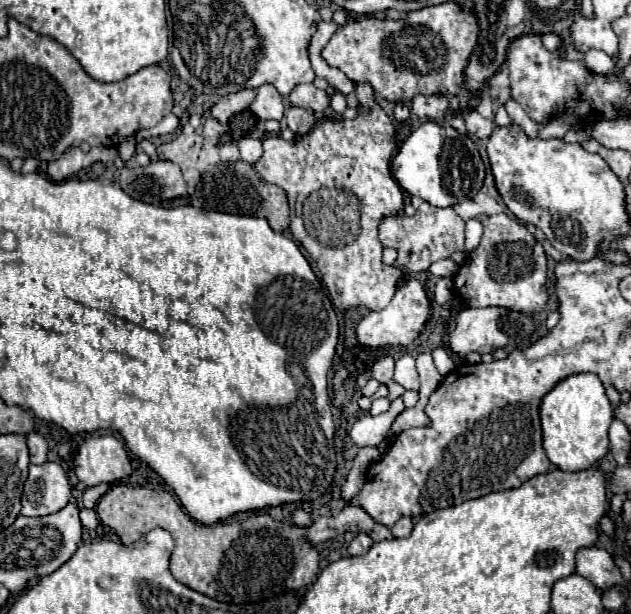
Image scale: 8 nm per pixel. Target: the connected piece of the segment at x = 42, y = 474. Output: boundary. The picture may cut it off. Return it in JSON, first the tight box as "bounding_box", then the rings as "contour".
{"bounding_box":[21,461,71,517],"contour":[[[47,461],[45,465],[31,465],[25,481],[25,495],[21,499],[21,515],[43,517],[61,511],[71,499],[71,487],[61,465]]]}

